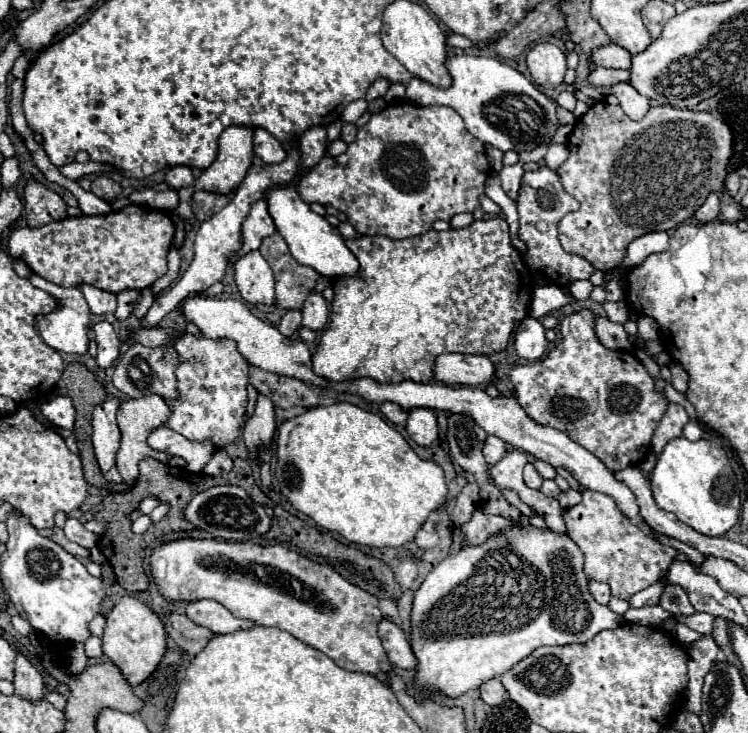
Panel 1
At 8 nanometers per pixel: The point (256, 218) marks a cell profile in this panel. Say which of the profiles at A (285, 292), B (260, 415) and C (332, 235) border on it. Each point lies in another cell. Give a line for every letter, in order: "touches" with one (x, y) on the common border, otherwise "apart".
A: touches (265, 237)
B: apart
C: touches (270, 215)

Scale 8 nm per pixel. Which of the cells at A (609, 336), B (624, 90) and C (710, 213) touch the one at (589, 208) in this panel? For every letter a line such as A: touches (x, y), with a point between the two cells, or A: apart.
A: apart
B: touches (630, 117)
C: touches (704, 201)

